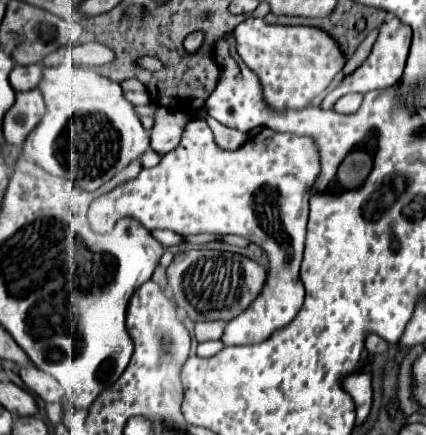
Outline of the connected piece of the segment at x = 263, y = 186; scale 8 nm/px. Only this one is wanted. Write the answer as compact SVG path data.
M191 119L191 121L185 125L185 131L183 131L183 135L181 135L181 143L179 143L171 153L163 155L161 161L159 161L159 165L155 165L155 167L151 167L151 169L143 169L133 181L123 183L123 185L119 185L117 189L113 189L111 193L101 195L101 197L97 197L97 199L93 201L93 205L91 205L91 209L89 209L89 223L91 223L91 227L93 227L95 231L105 233L105 231L109 231L109 229L113 227L115 221L119 221L119 219L123 219L123 217L129 215L129 217L135 217L137 221L141 221L141 223L145 225L145 229L149 229L149 231L153 231L153 229L171 229L171 231L175 231L175 233L179 233L179 235L195 235L195 233L243 235L243 237L251 239L253 243L261 245L261 247L265 249L265 253L269 255L269 273L267 273L265 289L263 289L263 293L251 303L249 309L245 309L239 317L235 317L235 319L231 319L231 321L227 323L225 333L223 333L223 339L221 339L225 345L253 345L253 343L267 341L267 339L273 335L273 331L279 331L279 329L283 329L285 325L289 325L289 323L295 319L295 315L299 313L301 305L303 305L305 289L303 289L303 283L301 283L301 279L299 279L299 267L301 267L303 249L305 249L305 227L307 227L307 213L309 213L309 195L311 195L311 187L313 187L319 171L321 171L319 149L317 149L317 143L315 143L311 137L297 137L297 135L287 135L287 133L277 133L277 131L271 131L271 129L263 129L257 137L247 139L247 143L241 145L239 149L235 149L235 151L225 151L225 149L221 149L221 147L215 143L213 133L211 133L209 125L207 125L203 119Z

